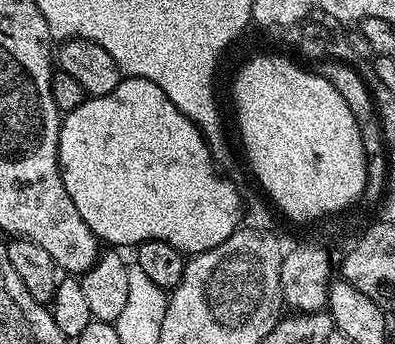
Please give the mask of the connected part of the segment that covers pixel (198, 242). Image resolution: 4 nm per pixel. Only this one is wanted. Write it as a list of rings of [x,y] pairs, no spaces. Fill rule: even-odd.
[[[125,76],[119,82],[119,86],[115,86],[115,90],[111,90],[111,94],[88,97],[83,102],[83,106],[64,113],[59,134],[59,150],[57,151],[63,186],[67,186],[67,194],[71,194],[71,202],[75,202],[75,210],[79,210],[79,218],[83,218],[83,222],[87,222],[87,226],[96,234],[98,241],[105,243],[106,240],[109,243],[106,245],[109,246],[121,246],[117,244],[136,246],[145,240],[158,240],[175,246],[182,254],[206,252],[219,246],[219,242],[231,238],[231,234],[238,231],[239,225],[242,223],[240,220],[241,214],[243,215],[243,196],[237,193],[237,188],[231,181],[224,180],[217,173],[212,155],[214,156],[214,153],[211,151],[209,143],[206,142],[205,135],[197,129],[193,120],[182,114],[175,106],[175,102],[171,102],[171,98],[167,98],[167,94],[163,94],[163,90],[159,90],[159,86],[155,86],[155,82],[147,82],[147,78],[138,76]]]

